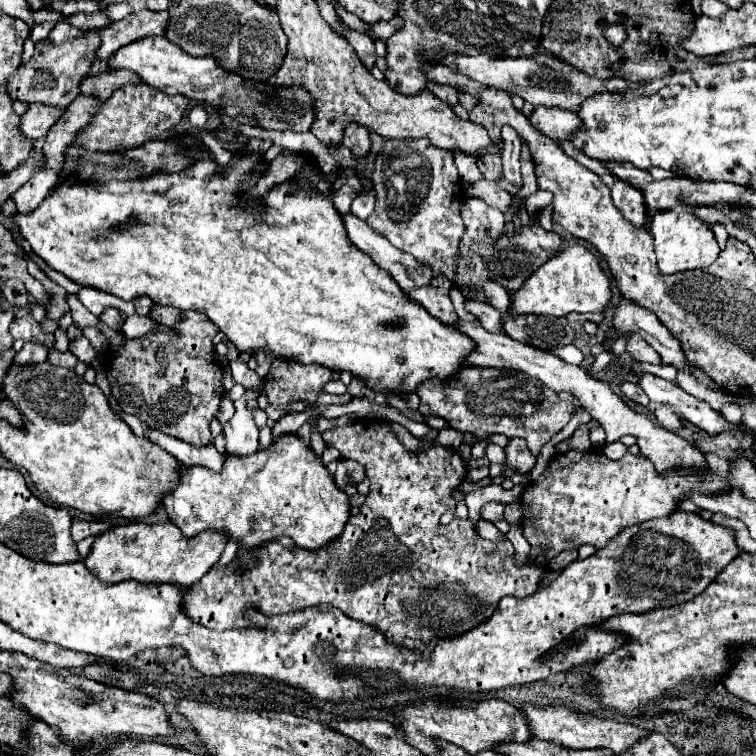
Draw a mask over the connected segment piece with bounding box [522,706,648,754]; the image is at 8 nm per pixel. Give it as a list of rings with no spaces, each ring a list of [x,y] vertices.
[[[524,706],[522,710],[524,710],[524,714],[528,718],[528,724],[532,728],[532,734],[536,738],[546,740],[546,742],[556,742],[558,746],[564,746],[564,748],[570,748],[570,750],[608,748],[616,754],[624,754],[624,750],[632,750],[632,746],[636,746],[636,742],[640,742],[640,738],[648,736],[648,730],[642,730],[638,726],[620,724],[620,722],[614,722],[614,720],[600,720],[600,718],[594,718],[594,716],[578,716],[578,714],[570,712],[568,708]]]

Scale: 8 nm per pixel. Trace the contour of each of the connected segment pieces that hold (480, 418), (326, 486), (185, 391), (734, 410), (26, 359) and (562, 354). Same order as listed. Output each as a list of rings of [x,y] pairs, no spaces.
[[[466,366],[460,370],[458,378],[448,384],[426,380],[418,389],[418,410],[424,416],[440,416],[452,428],[460,432],[474,432],[480,438],[486,438],[488,434],[504,434],[508,438],[520,436],[528,442],[534,456],[540,454],[540,448],[550,442],[550,438],[558,434],[574,414],[574,406],[570,402],[562,402],[558,394],[548,390],[540,380],[516,370]]]
[[[296,434],[278,438],[266,450],[258,450],[250,456],[230,456],[226,454],[224,468],[220,472],[208,470],[204,466],[192,466],[182,470],[180,484],[162,500],[170,520],[182,530],[184,536],[192,538],[204,530],[216,530],[226,534],[228,540],[238,542],[236,558],[240,562],[256,560],[256,548],[264,542],[290,536],[296,546],[304,550],[320,550],[332,544],[342,532],[350,518],[350,500],[348,494],[336,488],[332,474],[326,466],[314,456],[310,448],[302,444]]]
[[[188,310],[174,326],[174,334],[150,332],[126,340],[124,350],[108,350],[108,382],[122,412],[138,416],[150,428],[194,446],[210,444],[210,422],[222,400],[222,366],[214,360],[212,338],[216,324],[206,314]]]
[[[733,404],[722,406],[720,413],[730,423],[738,423],[742,418],[741,408]]]
[[[24,344],[24,348],[16,354],[12,364],[20,364],[20,366],[32,366],[32,364],[40,364],[44,362],[48,356],[48,350],[44,350],[44,346],[38,344]]]
[[[573,344],[551,348],[550,352],[556,354],[558,357],[562,358],[562,360],[570,364],[580,365],[584,360],[582,352]]]

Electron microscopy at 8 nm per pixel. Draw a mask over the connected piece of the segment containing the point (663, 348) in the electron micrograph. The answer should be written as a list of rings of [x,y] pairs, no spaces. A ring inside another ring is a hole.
[[[620,296],[618,306],[614,308],[614,336],[620,336],[624,332],[638,332],[660,356],[662,364],[674,364],[678,370],[688,368],[690,374],[704,384],[706,388],[714,386],[714,380],[704,374],[704,370],[698,370],[698,366],[692,366],[686,358],[686,352],[680,346],[680,340],[670,334],[668,328],[650,310],[644,310],[642,306],[636,306],[636,302]]]

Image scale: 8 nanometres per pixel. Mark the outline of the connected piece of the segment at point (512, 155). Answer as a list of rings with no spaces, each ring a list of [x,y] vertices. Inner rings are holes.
[[[503,126],[501,137],[504,139],[504,149],[501,153],[502,173],[504,178],[519,190],[523,186],[520,172],[521,140],[514,134],[512,126]]]

